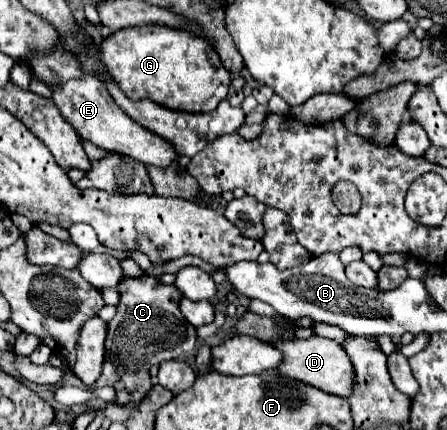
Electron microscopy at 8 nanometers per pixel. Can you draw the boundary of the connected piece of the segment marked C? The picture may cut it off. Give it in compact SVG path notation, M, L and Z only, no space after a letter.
M155 276L123 278L119 284L121 300L115 318L107 324L107 360L97 386L115 388L115 404L125 408L141 402L151 388L149 368L167 358L183 358L195 350L195 328L179 312L181 292L175 286L163 284Z

